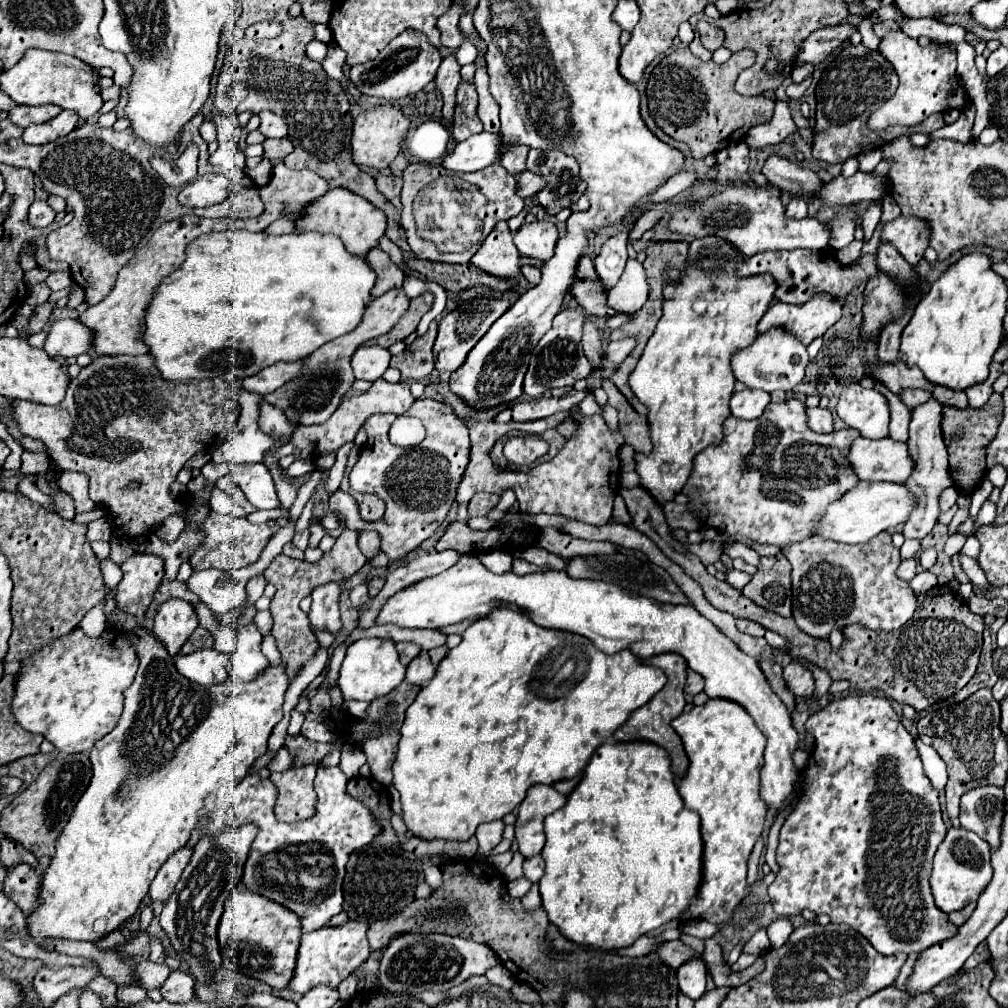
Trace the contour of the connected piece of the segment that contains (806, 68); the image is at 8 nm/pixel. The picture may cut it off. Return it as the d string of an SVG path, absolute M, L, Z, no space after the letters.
M803 64L793 68L791 78L793 82L800 83L814 71L814 66L811 64Z

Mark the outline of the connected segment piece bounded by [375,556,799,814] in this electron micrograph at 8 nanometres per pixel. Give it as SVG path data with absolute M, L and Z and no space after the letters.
M461 556L449 570L413 582L387 598L375 618L375 626L395 624L399 628L443 628L447 624L459 624L471 616L489 614L495 600L511 602L529 610L533 622L543 628L581 634L605 654L629 648L641 658L651 658L663 652L683 656L689 668L705 678L705 692L709 698L721 696L739 702L765 734L767 746L765 766L761 770L761 798L773 814L783 808L797 778L793 752L799 748L799 734L791 722L789 710L779 696L771 692L757 660L747 656L711 620L691 606L659 604L657 600L647 600L627 588L619 588L613 582L579 580L571 578L567 572L555 570L525 576L517 576L515 572L493 574L475 556Z

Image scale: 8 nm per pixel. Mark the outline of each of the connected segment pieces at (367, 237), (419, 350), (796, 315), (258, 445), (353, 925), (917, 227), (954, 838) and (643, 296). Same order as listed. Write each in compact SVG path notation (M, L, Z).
M331 188L331 192L323 196L323 200L315 200L315 204L307 208L303 220L297 220L297 232L315 230L321 234L335 234L343 240L347 252L357 256L365 256L371 248L375 248L379 238L385 234L385 228L387 228L387 216L379 208L375 208L363 196L357 196L343 188Z
M434 320L429 326L427 334L423 338L417 338L411 346L407 346L401 354L391 358L391 366L401 372L403 378L409 380L421 380L431 374L435 366L433 358L433 344L437 338L438 321Z
M819 292L805 304L775 302L759 322L757 332L765 332L771 324L785 324L803 340L803 344L811 344L817 336L823 336L841 314L843 302L827 292Z
M238 389L236 392L237 400L239 400L239 404L241 404L241 418L239 418L239 422L237 422L237 426L233 428L233 432L231 432L231 436L225 440L225 442L221 442L213 452L211 452L211 460L215 462L215 464L221 464L223 460L225 462L229 462L229 464L247 464L247 462L261 462L263 460L263 452L265 450L269 450L269 448L273 448L275 444L287 444L289 440L285 440L285 438L273 438L273 436L269 436L269 434L263 434L258 426L258 417L259 417L259 404L261 402L261 396L259 394L247 392L247 390Z
M349 920L343 926L323 926L315 932L307 932L301 936L299 956L297 956L297 968L295 976L289 984L291 990L305 994L311 988L325 984L331 988L337 988L341 980L345 980L367 956L369 956L369 942L367 942L367 922Z
M899 216L891 222L885 224L881 240L887 240L891 244L895 244L895 248L899 248L901 256L915 266L931 240L931 228L923 218L917 216Z
M965 828L947 830L945 840L935 852L933 874L929 880L935 904L947 914L961 910L969 902L977 902L979 894L991 882L991 876L993 876L993 870L989 864L989 844L983 842L975 832L969 832Z
M629 258L619 284L615 284L609 291L609 306L618 313L635 312L647 300L647 292L649 288L643 266L635 258Z

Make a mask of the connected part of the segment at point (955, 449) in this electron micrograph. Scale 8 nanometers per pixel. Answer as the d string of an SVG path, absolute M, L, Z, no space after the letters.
M993 394L985 406L981 408L953 408L945 406L943 410L943 436L945 444L949 448L949 466L951 466L951 478L955 486L961 492L973 492L985 474L985 446L995 436L999 424L1003 418L1003 402L1001 394Z

